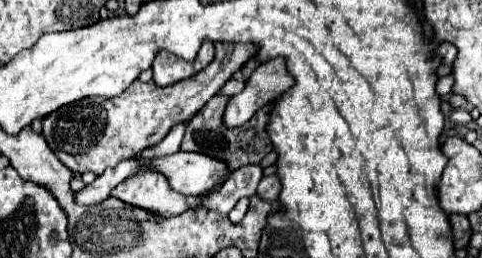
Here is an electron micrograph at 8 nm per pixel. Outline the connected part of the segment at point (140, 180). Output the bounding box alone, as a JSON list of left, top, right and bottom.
[111,172,203,218]

